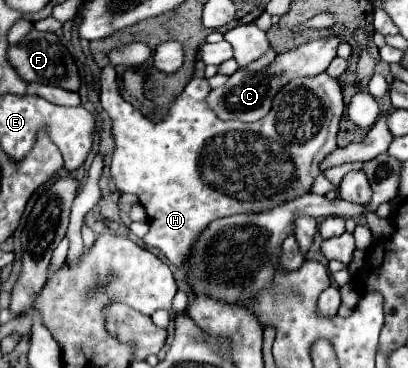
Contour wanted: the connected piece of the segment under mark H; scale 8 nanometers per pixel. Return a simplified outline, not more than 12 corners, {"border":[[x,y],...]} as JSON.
{"border":[[102,69],[114,185],[182,271],[214,219],[270,211],[322,175],[340,85],[288,83],[220,121],[192,77],[150,121]]}

